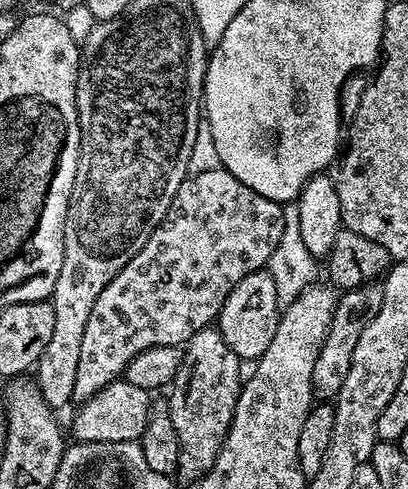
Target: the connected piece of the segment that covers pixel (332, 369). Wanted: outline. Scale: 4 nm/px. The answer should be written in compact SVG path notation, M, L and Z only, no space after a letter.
M380 283L360 285L357 289L349 289L339 294L330 331L322 343L322 351L318 351L318 359L314 359L312 391L317 398L334 399L338 391L342 391L342 383L350 372L350 358L354 356L354 346L357 345L362 331L366 331L366 323L370 323L370 319L378 315L383 294L384 286Z

